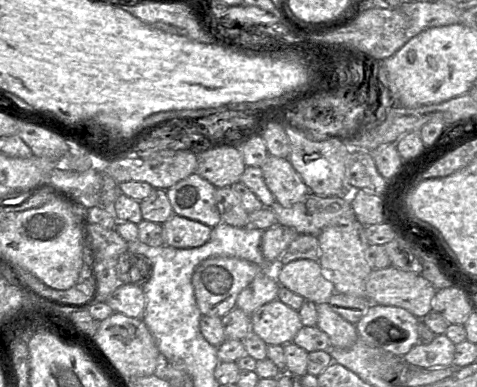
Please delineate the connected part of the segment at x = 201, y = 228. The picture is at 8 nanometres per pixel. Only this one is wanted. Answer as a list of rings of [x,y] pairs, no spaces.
[[[179,215],[171,216],[162,224],[164,245],[174,248],[196,248],[210,239],[212,228]]]

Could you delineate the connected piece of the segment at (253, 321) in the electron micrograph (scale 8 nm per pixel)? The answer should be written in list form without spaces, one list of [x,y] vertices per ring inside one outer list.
[[[278,298],[262,305],[250,315],[250,330],[267,345],[292,343],[302,327],[298,311]]]

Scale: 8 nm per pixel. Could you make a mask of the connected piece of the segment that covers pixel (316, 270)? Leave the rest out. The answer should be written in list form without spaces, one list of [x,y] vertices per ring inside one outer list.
[[[294,260],[277,266],[274,273],[281,286],[315,304],[328,303],[335,293],[333,283],[316,260]]]

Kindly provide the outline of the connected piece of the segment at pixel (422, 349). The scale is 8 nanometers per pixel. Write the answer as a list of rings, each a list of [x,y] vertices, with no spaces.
[[[441,334],[436,335],[429,344],[416,344],[403,358],[418,367],[446,367],[453,365],[454,354],[455,344],[445,334]]]

